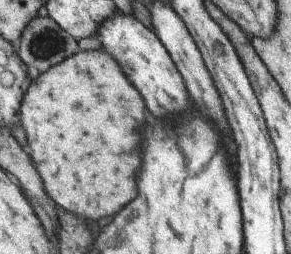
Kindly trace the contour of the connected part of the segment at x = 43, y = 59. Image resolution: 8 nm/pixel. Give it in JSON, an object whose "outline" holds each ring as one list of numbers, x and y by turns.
{"outline":[[35,17,23,29,18,55,29,67,43,73,79,51,77,40,51,17]]}

